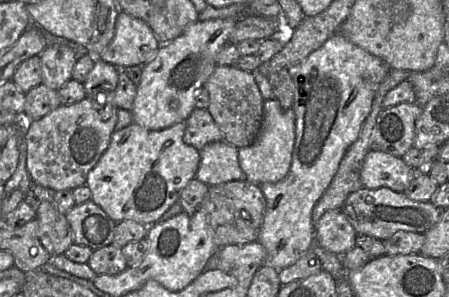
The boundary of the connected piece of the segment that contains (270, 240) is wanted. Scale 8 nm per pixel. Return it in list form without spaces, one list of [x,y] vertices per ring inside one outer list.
[[[335,33],[303,62],[289,69],[294,83],[292,109],[295,113],[295,142],[287,175],[275,183],[259,185],[266,206],[256,242],[266,250],[263,266],[282,270],[310,251],[315,243],[315,225],[312,211],[330,185],[348,148],[356,141],[368,117],[380,83],[390,67],[378,57],[352,43],[342,33]]]

